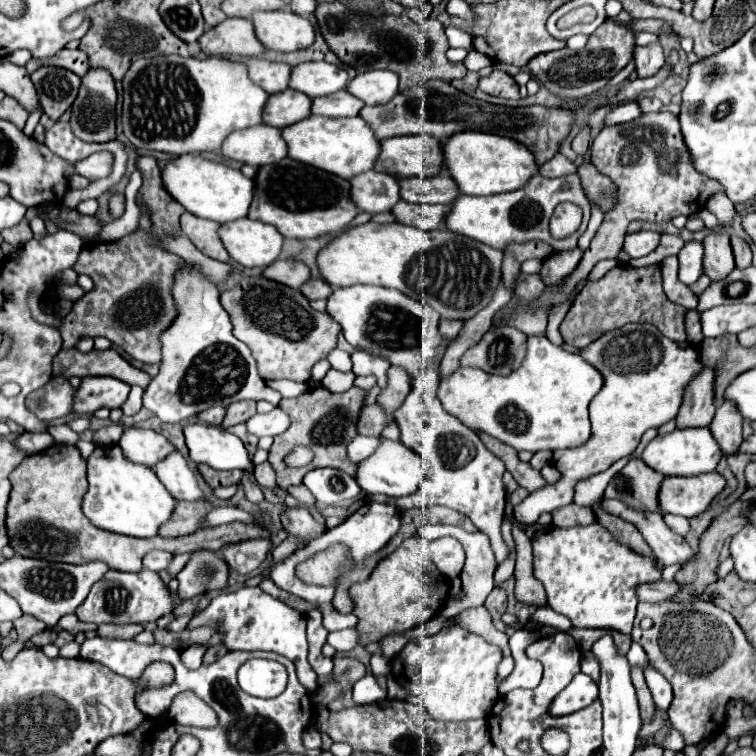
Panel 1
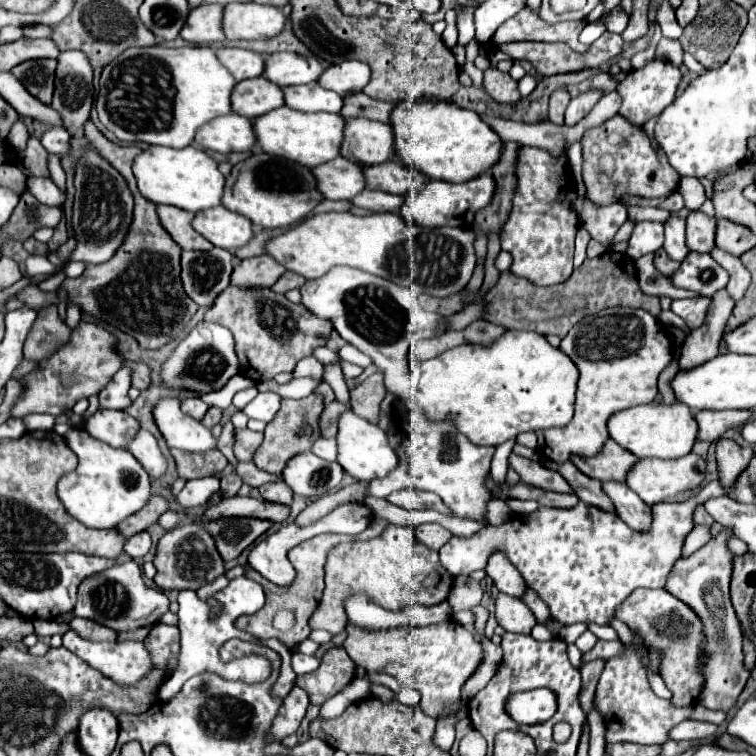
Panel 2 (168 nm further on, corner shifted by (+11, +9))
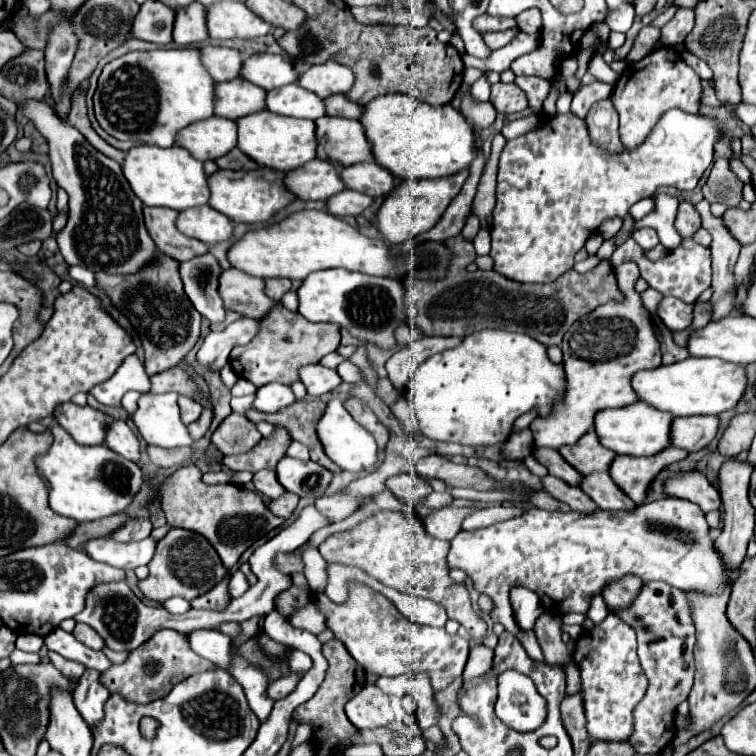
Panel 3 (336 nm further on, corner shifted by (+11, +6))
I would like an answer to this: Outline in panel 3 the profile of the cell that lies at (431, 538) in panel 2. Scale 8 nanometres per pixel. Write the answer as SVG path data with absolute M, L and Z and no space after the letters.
M469 506L469 508L443 508L437 510L433 514L429 514L429 518L423 520L427 534L431 534L433 538L439 540L453 540L457 536L457 532L461 530L461 522L473 514L475 510L479 510L477 506Z

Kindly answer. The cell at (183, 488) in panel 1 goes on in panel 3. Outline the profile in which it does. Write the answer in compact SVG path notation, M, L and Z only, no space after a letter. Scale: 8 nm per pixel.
M117 420L115 426L111 426L107 430L107 442L105 444L111 450L115 450L117 454L121 454L123 458L139 464L139 460L141 460L141 442L139 442L139 436L123 420Z

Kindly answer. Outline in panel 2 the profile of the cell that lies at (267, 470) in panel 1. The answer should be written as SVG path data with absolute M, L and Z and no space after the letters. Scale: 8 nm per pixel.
M235 429L235 443L233 443L233 453L239 461L251 461L253 451L263 441L263 433L251 431L251 429Z

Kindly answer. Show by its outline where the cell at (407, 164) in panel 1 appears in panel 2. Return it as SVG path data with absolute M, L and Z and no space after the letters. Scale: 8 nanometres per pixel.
M345 119L341 157L359 165L377 165L395 157L393 131L387 123Z

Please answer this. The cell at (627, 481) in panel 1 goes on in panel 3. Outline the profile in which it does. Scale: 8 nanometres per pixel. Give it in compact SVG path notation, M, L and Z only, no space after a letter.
M593 430L585 434L585 438L577 442L577 446L563 446L559 452L583 476L593 474L593 472L609 472L613 456L617 456L613 454L613 450L601 446Z

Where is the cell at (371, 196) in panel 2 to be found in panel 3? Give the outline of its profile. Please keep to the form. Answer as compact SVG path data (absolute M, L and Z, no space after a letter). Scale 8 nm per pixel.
M343 190L337 198L327 200L327 212L333 216L357 216L373 204L373 198L355 190Z

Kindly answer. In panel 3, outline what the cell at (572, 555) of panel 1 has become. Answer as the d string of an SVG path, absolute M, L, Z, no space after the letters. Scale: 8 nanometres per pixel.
M683 498L647 502L637 506L633 514L609 514L605 510L579 514L573 510L547 512L531 508L519 518L489 528L459 532L451 540L447 566L451 570L465 570L475 588L493 600L491 620L503 624L507 632L517 636L533 660L543 660L535 634L525 634L515 622L509 602L511 586L523 584L537 592L545 612L551 614L587 614L591 598L625 576L637 576L643 582L661 580L679 590L719 592L725 582L737 580L739 570L727 572L723 568L721 556L713 550L707 530L709 526L701 508Z

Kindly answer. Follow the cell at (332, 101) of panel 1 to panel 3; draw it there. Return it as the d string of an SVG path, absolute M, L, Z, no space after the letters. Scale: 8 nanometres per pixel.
M289 84L267 92L267 110L293 118L315 120L327 114L325 100L317 94L301 88L299 84Z

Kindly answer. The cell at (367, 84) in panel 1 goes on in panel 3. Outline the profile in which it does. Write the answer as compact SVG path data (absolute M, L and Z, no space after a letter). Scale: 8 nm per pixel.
M337 62L309 66L301 74L301 86L305 90L315 92L321 98L329 98L331 94L345 94L353 88L353 84L355 84L353 70Z

